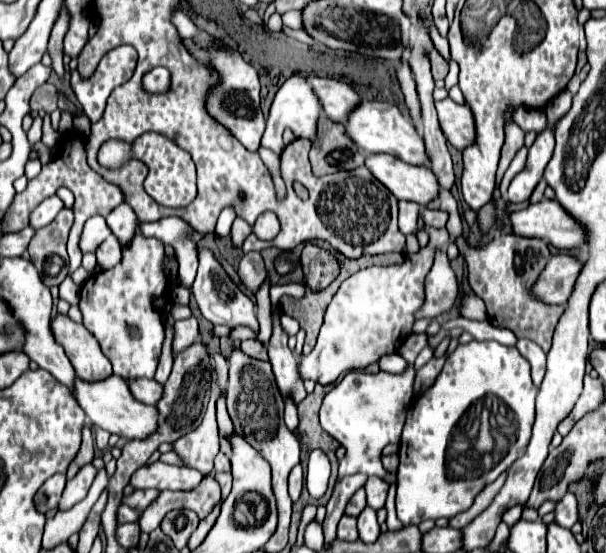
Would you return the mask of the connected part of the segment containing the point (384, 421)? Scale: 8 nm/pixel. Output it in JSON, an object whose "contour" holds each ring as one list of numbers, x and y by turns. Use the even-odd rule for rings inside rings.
{"contour":[[411,334,405,340,405,344,399,348,399,354,407,358,407,368,401,374,387,372,365,374,353,370,325,396,319,414,321,426,347,450,345,458,339,462,339,476,365,472,369,476,379,476,387,482,395,482,395,478,389,472,385,472,381,464,381,452,387,444,401,440,405,414,413,400,413,382,415,382,413,362,417,354,425,348,425,344,427,334]]}

